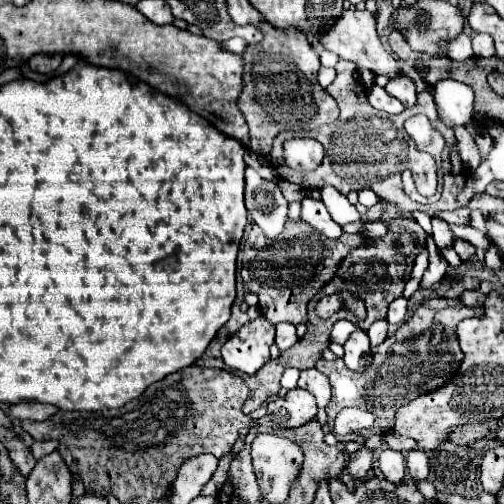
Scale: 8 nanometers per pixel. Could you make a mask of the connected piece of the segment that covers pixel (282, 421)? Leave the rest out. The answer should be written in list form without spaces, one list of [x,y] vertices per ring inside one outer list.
[[[305,389],[287,391],[283,399],[267,405],[267,414],[257,424],[271,429],[295,429],[317,417],[315,397]]]

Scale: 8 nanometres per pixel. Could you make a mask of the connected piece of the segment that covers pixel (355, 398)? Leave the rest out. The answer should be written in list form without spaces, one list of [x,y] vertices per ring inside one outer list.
[[[449,297],[429,299],[427,305],[421,305],[419,309],[423,311],[419,313],[421,327],[415,329],[417,345],[411,339],[397,341],[393,337],[387,337],[381,345],[371,347],[373,363],[365,367],[363,371],[347,369],[343,359],[335,359],[335,361],[321,359],[315,365],[317,371],[327,373],[333,387],[333,399],[325,409],[329,417],[329,425],[331,425],[331,419],[343,407],[363,407],[375,413],[377,421],[381,423],[379,431],[387,433],[389,429],[393,429],[395,411],[403,403],[423,395],[425,391],[435,391],[435,387],[443,387],[443,383],[447,383],[447,379],[455,375],[455,371],[459,369],[459,363],[463,361],[463,351],[457,339],[457,323],[465,317],[483,317],[485,309],[481,305],[467,307],[461,303],[461,299],[449,299]]]

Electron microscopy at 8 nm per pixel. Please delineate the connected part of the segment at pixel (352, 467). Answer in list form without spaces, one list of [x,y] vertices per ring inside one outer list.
[[[359,449],[355,455],[349,457],[349,463],[347,463],[347,475],[349,475],[349,479],[353,483],[361,481],[369,473],[371,463],[373,463],[373,453],[369,449]]]

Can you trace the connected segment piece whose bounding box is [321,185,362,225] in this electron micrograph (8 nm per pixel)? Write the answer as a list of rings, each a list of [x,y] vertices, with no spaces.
[[[327,185],[321,189],[323,203],[331,215],[331,219],[339,225],[347,225],[356,221],[362,221],[362,215],[358,213],[356,207],[353,207],[345,195],[341,195],[335,187]]]

